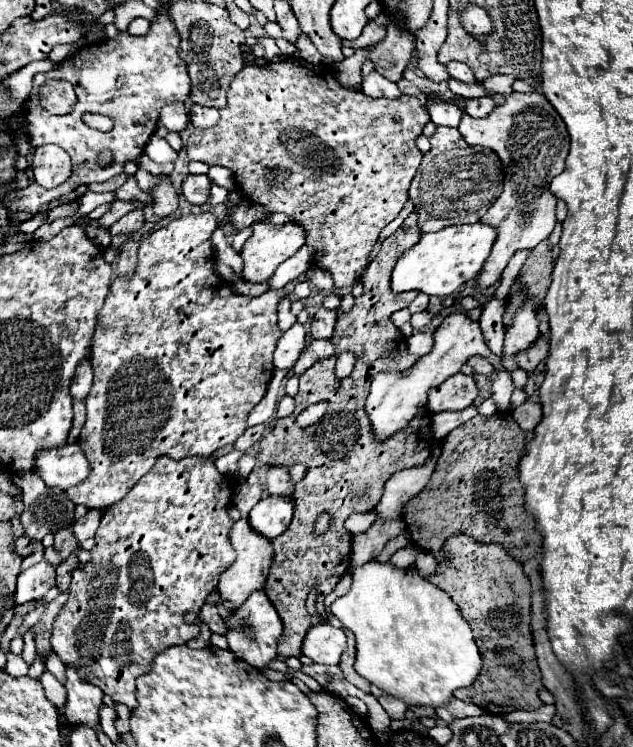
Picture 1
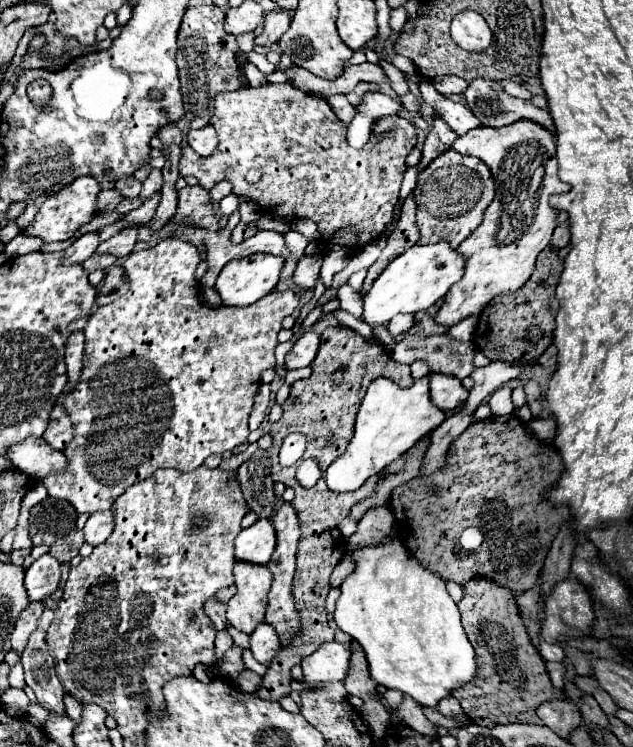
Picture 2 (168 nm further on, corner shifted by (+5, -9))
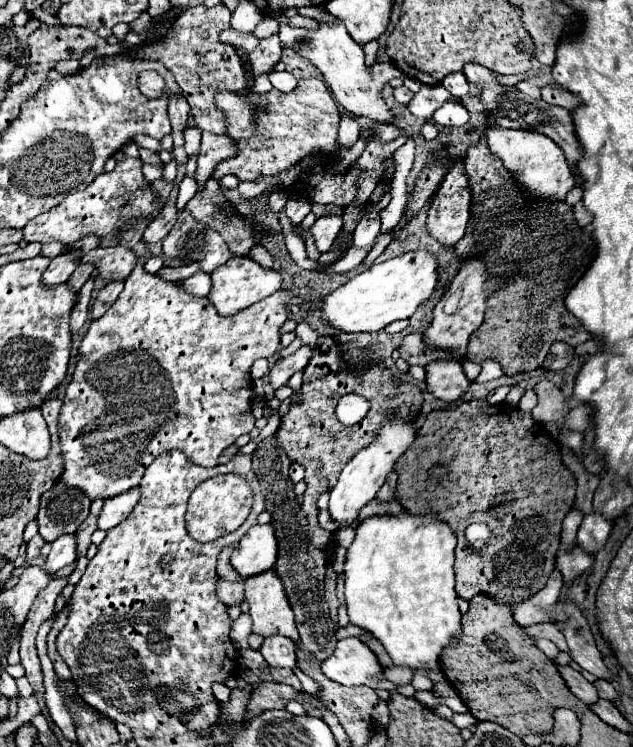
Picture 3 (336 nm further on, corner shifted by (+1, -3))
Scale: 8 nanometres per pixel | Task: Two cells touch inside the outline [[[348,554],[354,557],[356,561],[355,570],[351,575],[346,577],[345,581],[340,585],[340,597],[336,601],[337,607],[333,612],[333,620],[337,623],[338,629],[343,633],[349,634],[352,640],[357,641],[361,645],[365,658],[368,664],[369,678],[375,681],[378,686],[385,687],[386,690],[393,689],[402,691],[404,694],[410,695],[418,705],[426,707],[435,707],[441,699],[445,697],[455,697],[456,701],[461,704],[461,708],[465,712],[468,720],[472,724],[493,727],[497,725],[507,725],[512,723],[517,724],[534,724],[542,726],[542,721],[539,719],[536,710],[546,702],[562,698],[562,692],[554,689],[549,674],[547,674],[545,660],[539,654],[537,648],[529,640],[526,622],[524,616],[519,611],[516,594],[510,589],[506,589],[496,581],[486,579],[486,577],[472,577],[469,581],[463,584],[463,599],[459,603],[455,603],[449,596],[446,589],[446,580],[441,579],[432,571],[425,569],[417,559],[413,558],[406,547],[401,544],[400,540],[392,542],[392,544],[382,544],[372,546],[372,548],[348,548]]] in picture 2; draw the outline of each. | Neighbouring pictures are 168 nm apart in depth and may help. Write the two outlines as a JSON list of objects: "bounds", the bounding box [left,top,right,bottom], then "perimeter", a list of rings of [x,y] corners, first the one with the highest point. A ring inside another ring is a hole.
[{"bounds":[333,540,477,707],"perimeter":[[[400,540],[372,548],[348,548],[356,561],[355,570],[340,585],[340,597],[333,612],[338,629],[361,645],[368,664],[369,678],[386,690],[410,695],[418,705],[435,707],[441,699],[470,683],[477,675],[475,651],[465,634],[458,605],[449,596],[446,580],[425,569]]]},{"bounds":[452,577,563,728],"perimeter":[[[472,577],[462,587],[463,599],[456,605],[460,611],[465,634],[475,651],[478,671],[476,677],[452,693],[452,697],[455,697],[456,701],[461,704],[466,717],[475,725],[489,728],[512,723],[542,726],[536,710],[542,704],[563,696],[561,691],[553,688],[549,674],[547,674],[545,660],[529,640],[526,622],[524,622],[525,617],[519,611],[516,600],[517,595],[514,591],[486,577]]]}]

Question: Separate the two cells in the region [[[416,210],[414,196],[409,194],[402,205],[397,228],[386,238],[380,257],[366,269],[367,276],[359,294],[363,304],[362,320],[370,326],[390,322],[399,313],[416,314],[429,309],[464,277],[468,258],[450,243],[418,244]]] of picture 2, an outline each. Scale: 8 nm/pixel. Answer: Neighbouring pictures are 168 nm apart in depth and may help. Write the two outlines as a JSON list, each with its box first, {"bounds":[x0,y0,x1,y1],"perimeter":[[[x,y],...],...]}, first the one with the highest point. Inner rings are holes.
[{"bounds":[359,194,420,298],"perimeter":[[[409,194],[409,197],[407,197],[405,203],[402,205],[401,217],[397,228],[386,238],[386,244],[380,253],[380,257],[366,269],[367,276],[364,279],[363,287],[359,290],[361,298],[365,298],[366,293],[373,287],[373,282],[385,270],[385,266],[392,263],[398,255],[401,255],[409,247],[418,244],[420,232],[416,225],[416,210],[414,196]]]},{"bounds":[362,241,468,326],"perimeter":[[[447,241],[415,244],[385,266],[373,282],[373,287],[362,298],[362,320],[370,326],[390,322],[399,313],[416,314],[435,305],[449,289],[464,277],[468,258]]]}]

